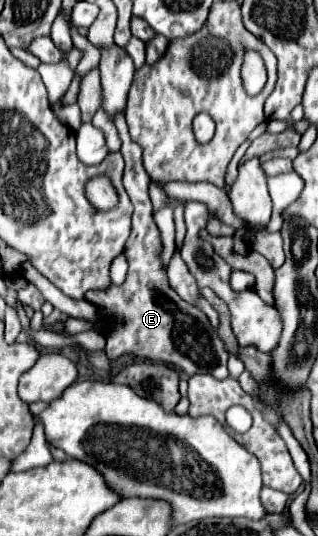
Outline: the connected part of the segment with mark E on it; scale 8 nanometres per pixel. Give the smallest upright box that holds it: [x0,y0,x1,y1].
[85,115,227,379]

